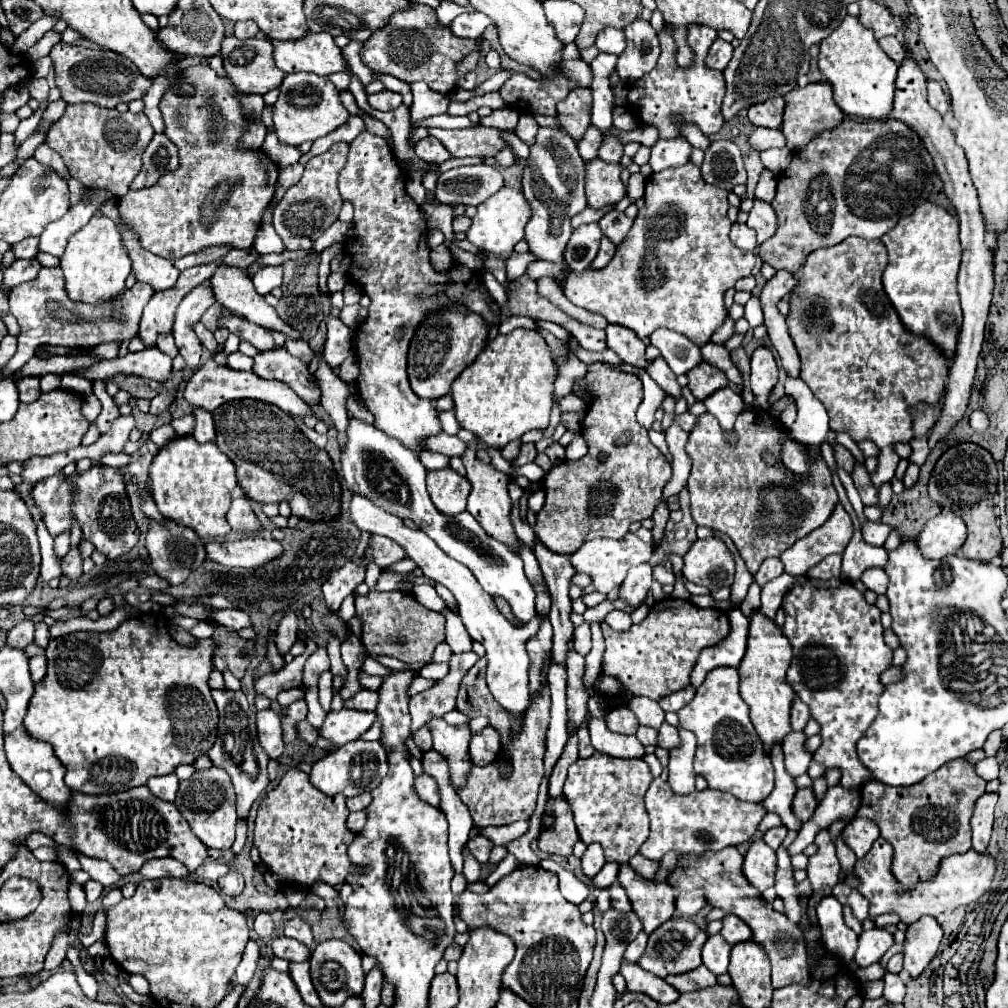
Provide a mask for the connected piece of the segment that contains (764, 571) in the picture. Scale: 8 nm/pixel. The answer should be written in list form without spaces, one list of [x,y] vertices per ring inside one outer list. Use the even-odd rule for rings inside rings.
[[[768,558],[768,560],[760,566],[760,570],[754,574],[754,580],[756,580],[760,586],[764,586],[766,582],[778,578],[782,572],[784,572],[784,566],[782,566],[780,558]]]

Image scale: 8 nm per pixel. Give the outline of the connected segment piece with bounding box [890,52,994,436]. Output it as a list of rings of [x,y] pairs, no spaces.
[[[906,52],[906,58],[902,60],[898,68],[898,78],[896,78],[896,98],[894,98],[894,110],[892,116],[894,120],[904,122],[910,126],[918,138],[924,142],[926,150],[930,152],[934,160],[936,174],[940,176],[944,184],[944,194],[950,200],[952,208],[956,210],[956,216],[960,220],[960,242],[962,242],[962,264],[958,272],[958,294],[960,294],[960,304],[964,312],[964,322],[962,330],[958,336],[958,354],[950,366],[948,372],[948,382],[942,398],[942,414],[938,418],[938,426],[934,426],[932,432],[946,436],[950,428],[966,414],[970,390],[972,390],[972,380],[976,372],[976,362],[978,354],[984,342],[984,326],[986,326],[986,316],[988,316],[988,306],[992,300],[992,290],[994,290],[994,254],[992,248],[986,242],[986,224],[982,218],[982,210],[978,204],[978,194],[974,190],[968,162],[964,156],[964,150],[956,144],[954,132],[944,126],[942,116],[932,110],[932,106],[926,100],[926,76],[922,74],[918,62],[914,60],[912,52]]]

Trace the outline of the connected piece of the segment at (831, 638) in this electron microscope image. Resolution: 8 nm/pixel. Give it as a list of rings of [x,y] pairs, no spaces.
[[[808,578],[802,586],[794,586],[782,602],[786,612],[784,636],[790,640],[794,658],[788,668],[788,684],[794,688],[798,698],[808,704],[812,718],[820,724],[820,748],[812,754],[812,760],[826,766],[838,768],[842,778],[840,786],[858,788],[866,784],[872,776],[870,770],[860,762],[856,752],[856,742],[866,734],[870,722],[878,716],[878,700],[886,686],[880,682],[880,674],[892,666],[892,650],[882,638],[880,610],[868,604],[864,594],[858,592],[850,582],[842,580],[812,580]]]

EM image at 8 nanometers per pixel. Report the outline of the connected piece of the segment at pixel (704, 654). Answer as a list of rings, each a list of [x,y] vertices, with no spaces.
[[[728,612],[730,618],[730,632],[728,636],[722,640],[722,644],[718,646],[708,646],[700,652],[696,666],[690,674],[690,682],[692,686],[700,686],[706,678],[706,674],[716,668],[716,666],[738,666],[744,650],[746,650],[746,638],[748,638],[748,618],[740,612]]]

